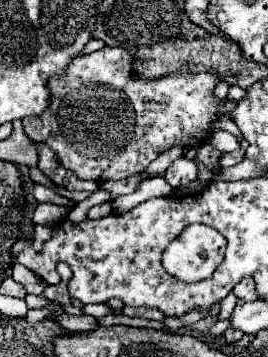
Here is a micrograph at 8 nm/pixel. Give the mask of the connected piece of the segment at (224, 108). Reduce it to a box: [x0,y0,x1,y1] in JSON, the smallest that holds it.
[22,48,238,180]

